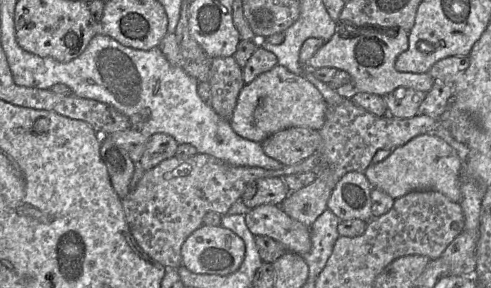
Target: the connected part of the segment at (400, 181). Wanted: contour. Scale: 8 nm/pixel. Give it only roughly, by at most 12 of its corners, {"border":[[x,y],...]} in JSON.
{"border":[[432,132],[364,171],[393,199],[437,191],[458,203],[463,165]]}

